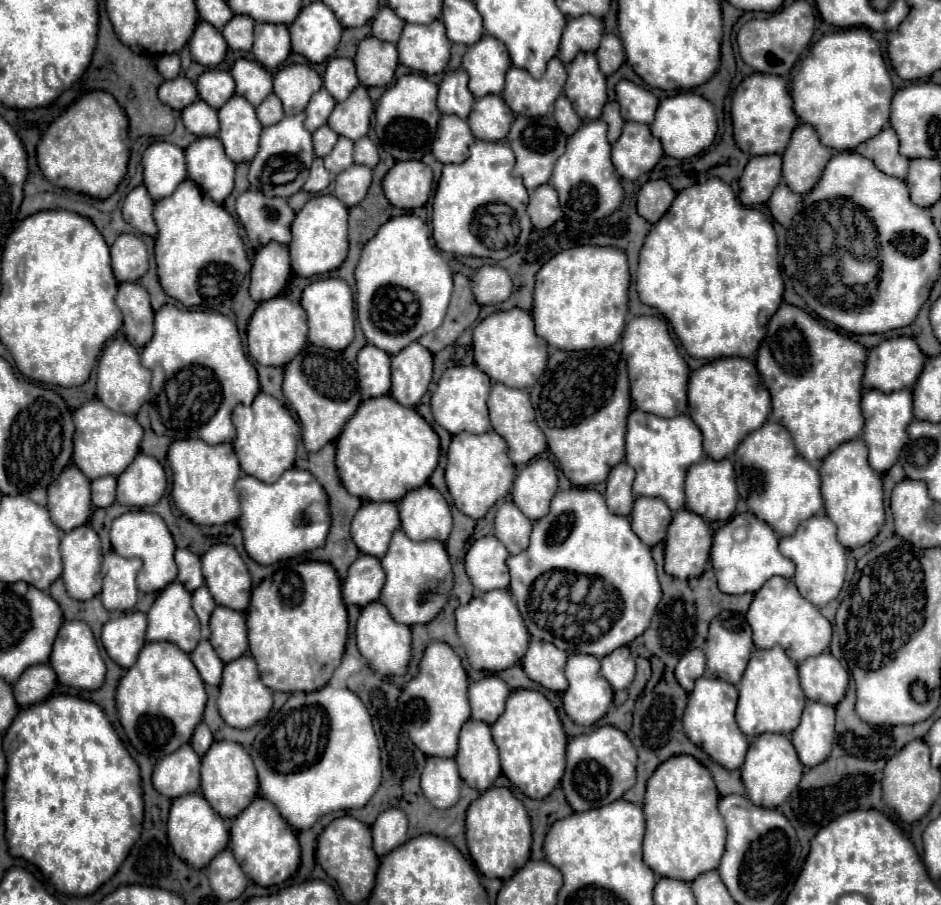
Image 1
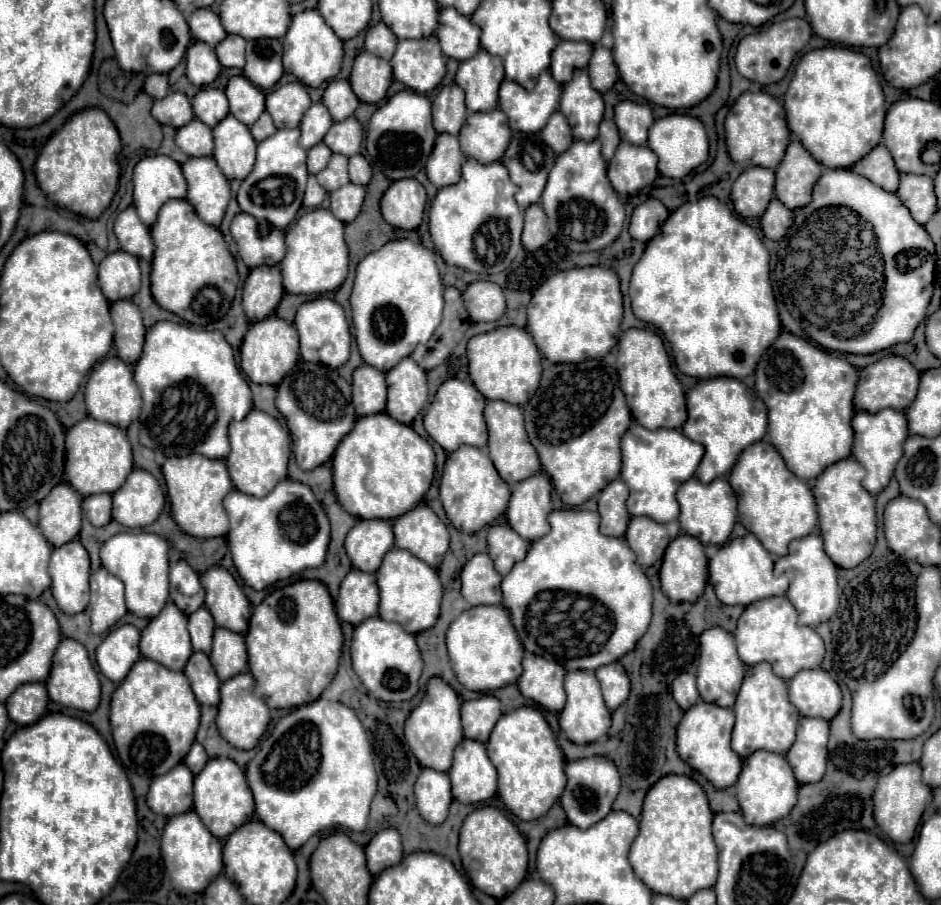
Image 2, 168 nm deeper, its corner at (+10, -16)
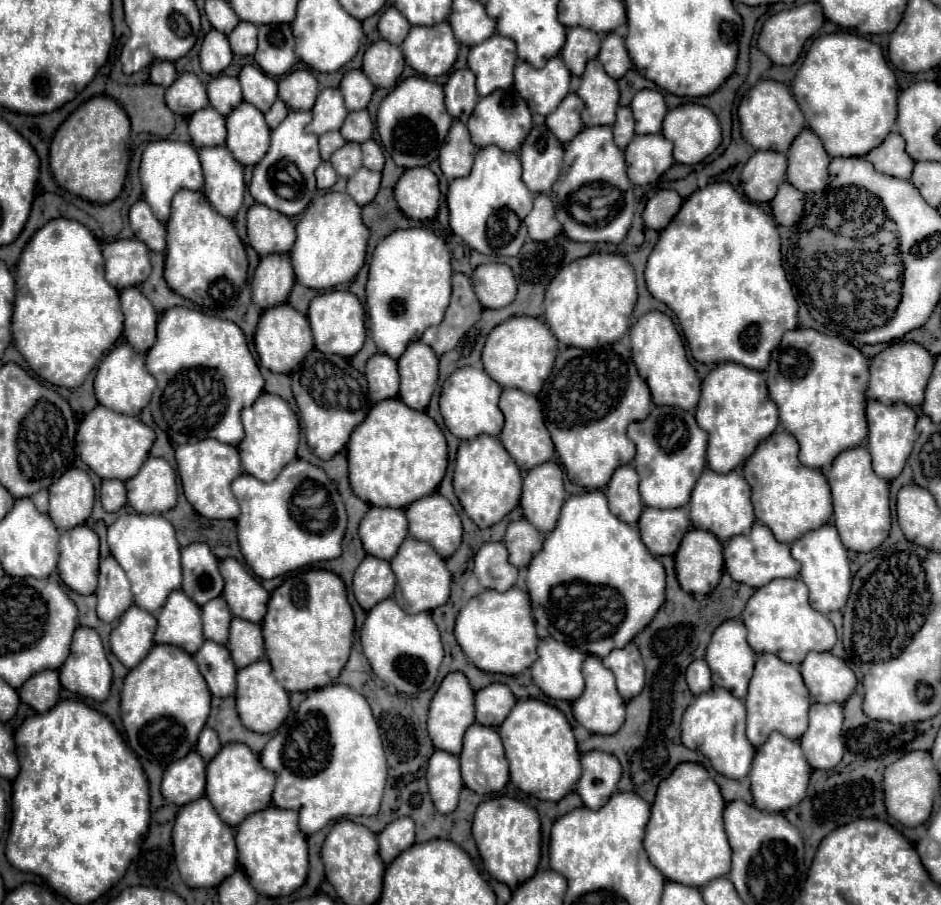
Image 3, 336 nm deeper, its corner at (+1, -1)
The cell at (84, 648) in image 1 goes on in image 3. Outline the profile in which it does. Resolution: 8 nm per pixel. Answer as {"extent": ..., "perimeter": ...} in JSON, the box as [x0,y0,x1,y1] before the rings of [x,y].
{"extent":[59,627,111,701],"perimeter":[[[77,627],[75,637],[71,643],[71,655],[59,669],[59,681],[65,689],[71,693],[77,693],[81,697],[89,697],[95,701],[105,701],[109,697],[109,687],[111,687],[111,665],[107,661],[103,643],[97,635],[95,629],[89,627]]]}

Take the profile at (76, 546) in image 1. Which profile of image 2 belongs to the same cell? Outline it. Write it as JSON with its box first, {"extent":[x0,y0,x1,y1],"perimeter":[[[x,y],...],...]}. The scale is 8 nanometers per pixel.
{"extent":[50,540,90,614],"perimeter":[[[72,540],[62,548],[56,548],[50,558],[50,578],[52,596],[56,598],[60,610],[66,614],[78,614],[88,606],[88,574],[90,558],[86,548]]]}

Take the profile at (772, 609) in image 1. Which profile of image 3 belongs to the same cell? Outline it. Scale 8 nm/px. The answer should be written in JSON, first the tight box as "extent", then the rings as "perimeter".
{"extent":[743,579,837,663],"perimeter":[[[775,579],[769,585],[759,587],[751,595],[751,599],[747,601],[747,605],[743,609],[743,623],[749,631],[747,641],[749,641],[753,651],[757,651],[757,653],[775,653],[779,659],[783,659],[787,663],[801,663],[803,657],[809,651],[831,651],[831,647],[837,643],[833,623],[827,619],[827,615],[811,609],[807,587],[803,585],[801,579]]]}

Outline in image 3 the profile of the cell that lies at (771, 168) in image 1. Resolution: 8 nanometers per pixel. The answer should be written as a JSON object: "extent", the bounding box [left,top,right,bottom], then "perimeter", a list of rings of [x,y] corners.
{"extent":[741,151,787,201],"perimeter":[[[757,151],[741,171],[741,187],[745,195],[755,201],[771,201],[779,183],[785,181],[787,157],[783,153]]]}

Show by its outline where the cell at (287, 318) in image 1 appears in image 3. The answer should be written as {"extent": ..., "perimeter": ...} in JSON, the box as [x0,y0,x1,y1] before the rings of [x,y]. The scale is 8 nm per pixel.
{"extent":[255,303,313,373],"perimeter":[[[287,303],[263,311],[255,331],[255,351],[265,369],[273,373],[289,373],[311,349],[313,349],[313,337],[309,321],[303,313],[299,313]]]}

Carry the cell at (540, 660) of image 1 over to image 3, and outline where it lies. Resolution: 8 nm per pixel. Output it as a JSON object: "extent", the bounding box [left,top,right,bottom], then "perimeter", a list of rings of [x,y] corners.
{"extent":[531,637,585,701],"perimeter":[[[553,637],[539,641],[537,655],[539,659],[531,665],[535,685],[551,699],[575,701],[583,693],[581,665],[585,655]]]}

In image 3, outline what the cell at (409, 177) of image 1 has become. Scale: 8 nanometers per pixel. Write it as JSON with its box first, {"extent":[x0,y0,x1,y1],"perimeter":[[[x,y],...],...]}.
{"extent":[395,167,439,219],"perimeter":[[[429,167],[405,169],[395,185],[395,201],[411,219],[431,219],[439,209],[439,181]]]}

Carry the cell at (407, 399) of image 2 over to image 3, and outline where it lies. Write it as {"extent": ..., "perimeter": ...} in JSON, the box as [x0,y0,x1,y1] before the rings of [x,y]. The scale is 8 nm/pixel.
{"extent":[397,341,437,411],"perimeter":[[[415,341],[399,357],[397,365],[401,377],[399,399],[411,409],[425,411],[437,385],[437,355],[429,345]]]}

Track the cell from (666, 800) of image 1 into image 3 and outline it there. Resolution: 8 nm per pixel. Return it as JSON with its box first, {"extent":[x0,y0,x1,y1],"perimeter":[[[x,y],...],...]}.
{"extent":[647,763,731,887],"perimeter":[[[697,763],[677,765],[671,777],[659,783],[647,823],[647,857],[675,883],[703,887],[715,877],[723,877],[731,867],[731,847],[723,829],[725,801],[719,785],[709,777],[707,769]]]}

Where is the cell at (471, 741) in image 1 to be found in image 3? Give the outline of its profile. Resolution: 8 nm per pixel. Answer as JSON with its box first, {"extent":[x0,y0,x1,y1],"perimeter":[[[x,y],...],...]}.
{"extent":[459,723,509,793],"perimeter":[[[473,723],[463,739],[463,751],[459,755],[461,759],[461,775],[463,775],[463,783],[465,787],[469,787],[475,793],[495,793],[499,789],[505,787],[505,783],[509,781],[509,767],[507,767],[507,759],[505,759],[505,751],[501,745],[501,739],[497,735],[497,729],[491,727],[483,727],[479,723]]]}

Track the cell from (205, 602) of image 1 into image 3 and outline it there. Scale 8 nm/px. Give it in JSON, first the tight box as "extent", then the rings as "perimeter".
{"extent":[201,597,233,645],"perimeter":[[[215,597],[207,601],[207,605],[201,607],[201,619],[203,619],[203,633],[205,639],[211,639],[219,645],[227,643],[227,633],[229,633],[229,623],[233,619],[227,603],[223,597]]]}

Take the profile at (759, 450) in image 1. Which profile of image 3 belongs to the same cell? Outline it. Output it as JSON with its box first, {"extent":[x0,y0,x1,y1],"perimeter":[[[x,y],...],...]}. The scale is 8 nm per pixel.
{"extent":[743,429,831,543],"perimeter":[[[777,429],[761,441],[743,465],[743,477],[751,487],[751,501],[759,523],[767,525],[777,541],[793,543],[803,533],[825,525],[831,519],[831,493],[825,475],[799,463],[799,445],[791,433]]]}

